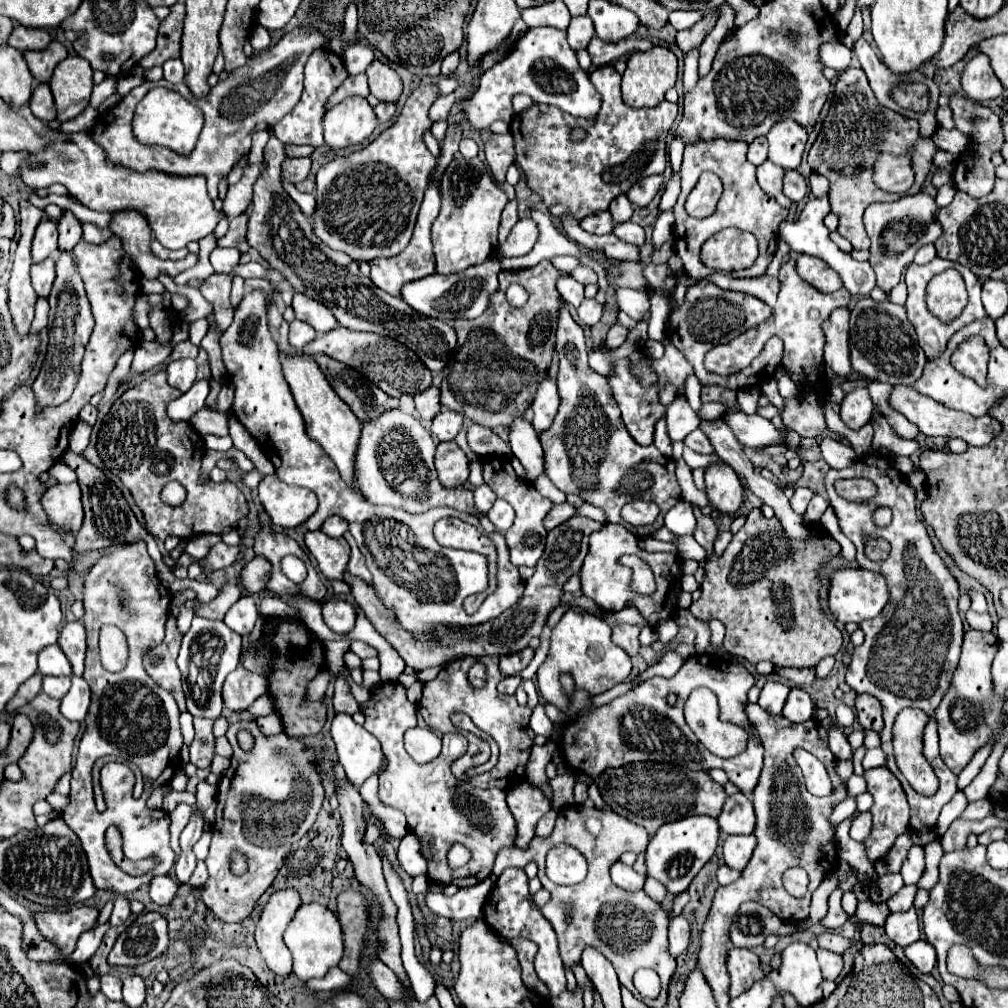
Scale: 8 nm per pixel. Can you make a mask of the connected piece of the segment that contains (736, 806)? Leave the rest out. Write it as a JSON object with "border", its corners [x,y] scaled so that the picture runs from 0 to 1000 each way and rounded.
{"border":[[[729,787],[719,795],[711,816],[721,828],[743,828],[749,822],[749,807],[747,797],[737,787]]]}

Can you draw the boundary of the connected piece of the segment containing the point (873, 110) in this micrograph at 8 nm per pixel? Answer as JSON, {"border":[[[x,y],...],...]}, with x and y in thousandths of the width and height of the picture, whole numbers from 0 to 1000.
{"border":[[[852,66],[838,68],[828,82],[826,102],[822,108],[822,114],[816,120],[816,128],[807,142],[801,162],[807,172],[814,172],[824,180],[822,199],[824,209],[832,215],[830,229],[846,241],[848,247],[862,247],[862,235],[858,233],[856,223],[856,211],[860,203],[868,199],[888,199],[892,193],[882,193],[874,189],[866,182],[866,162],[872,152],[884,152],[884,154],[896,154],[900,150],[906,150],[906,170],[908,170],[908,182],[902,188],[902,193],[910,191],[924,168],[924,158],[930,150],[924,138],[914,138],[910,130],[910,122],[906,118],[900,118],[880,106],[874,106],[860,82],[858,72]]]}

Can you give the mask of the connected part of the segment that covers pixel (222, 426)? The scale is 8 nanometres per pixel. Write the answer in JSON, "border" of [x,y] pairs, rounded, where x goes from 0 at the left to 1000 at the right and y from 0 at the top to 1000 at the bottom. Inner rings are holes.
{"border":[[[201,404],[188,420],[191,422],[191,426],[193,426],[197,432],[209,430],[209,432],[221,434],[221,432],[227,430],[223,410],[219,410],[219,408],[209,408],[209,406],[205,406],[205,404]]]}

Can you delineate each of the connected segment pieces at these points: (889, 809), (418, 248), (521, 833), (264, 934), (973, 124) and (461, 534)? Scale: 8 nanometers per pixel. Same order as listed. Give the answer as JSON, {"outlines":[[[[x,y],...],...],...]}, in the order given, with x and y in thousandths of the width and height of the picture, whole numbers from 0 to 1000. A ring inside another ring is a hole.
{"outlines":[[[[870,761],[870,763],[858,765],[858,773],[860,773],[860,785],[866,789],[866,801],[864,801],[866,826],[858,834],[858,842],[860,842],[862,852],[870,854],[886,840],[888,832],[894,826],[902,824],[902,799],[900,799],[898,785],[896,785],[892,773],[880,761]]],[[[428,184],[422,189],[422,197],[420,197],[420,203],[418,203],[418,209],[416,209],[414,223],[412,223],[410,237],[408,237],[406,245],[402,245],[402,249],[398,249],[398,253],[392,253],[392,255],[386,255],[386,257],[366,259],[366,263],[368,263],[368,273],[366,275],[376,287],[384,289],[386,293],[396,295],[396,289],[402,281],[432,271],[432,255],[430,255],[430,243],[428,243],[428,223],[430,223],[432,215],[436,213],[436,205],[438,205],[438,193],[436,193],[434,186]]],[[[517,775],[503,785],[503,799],[513,814],[511,838],[521,842],[529,832],[529,822],[533,814],[547,803],[539,785],[529,781],[525,775]]],[[[279,882],[273,884],[255,916],[253,934],[259,943],[259,949],[275,967],[289,965],[289,943],[283,939],[281,924],[291,912],[293,904],[299,898],[299,890],[295,882]]],[[[945,90],[941,94],[941,106],[945,110],[945,120],[947,120],[947,128],[953,130],[955,134],[961,136],[963,146],[961,150],[957,150],[951,160],[949,166],[945,170],[945,180],[947,186],[951,189],[957,189],[963,195],[977,195],[979,191],[983,191],[985,188],[985,180],[987,180],[987,166],[983,162],[983,154],[991,152],[995,146],[995,126],[993,126],[993,118],[987,114],[987,110],[983,106],[977,104],[969,104],[963,98],[951,94],[949,90]],[[965,118],[965,120],[963,120]]],[[[438,515],[432,521],[432,535],[441,541],[441,543],[449,543],[449,545],[461,545],[461,547],[471,547],[483,553],[485,557],[485,570],[487,566],[493,564],[491,555],[491,543],[487,539],[485,533],[477,531],[471,523],[455,517],[455,515]]]]}

